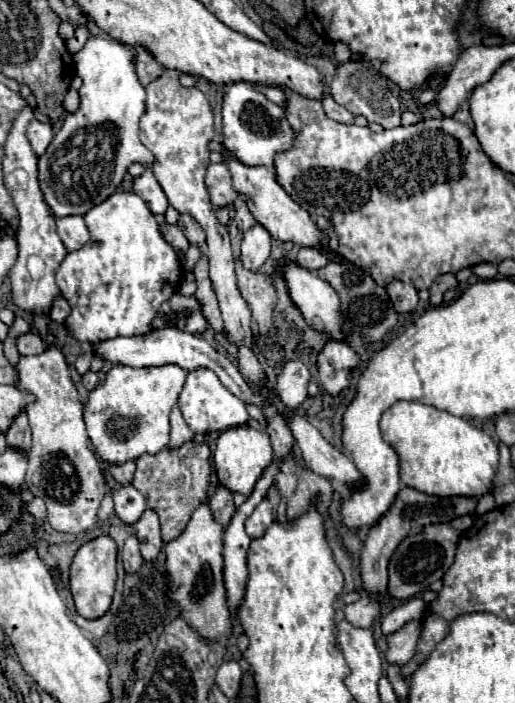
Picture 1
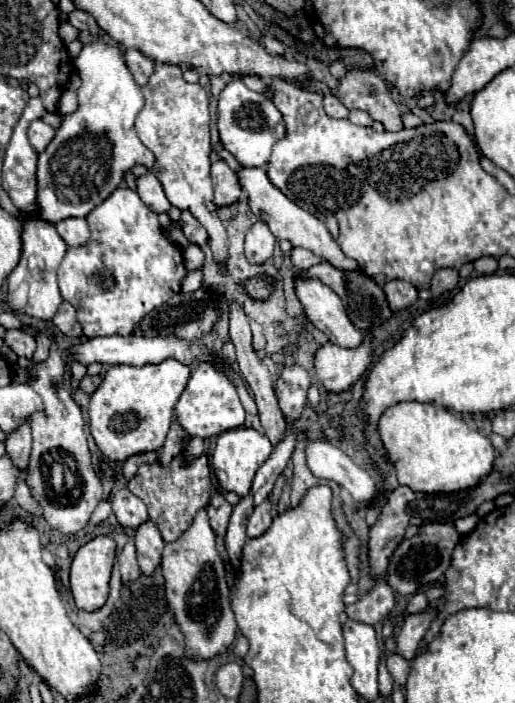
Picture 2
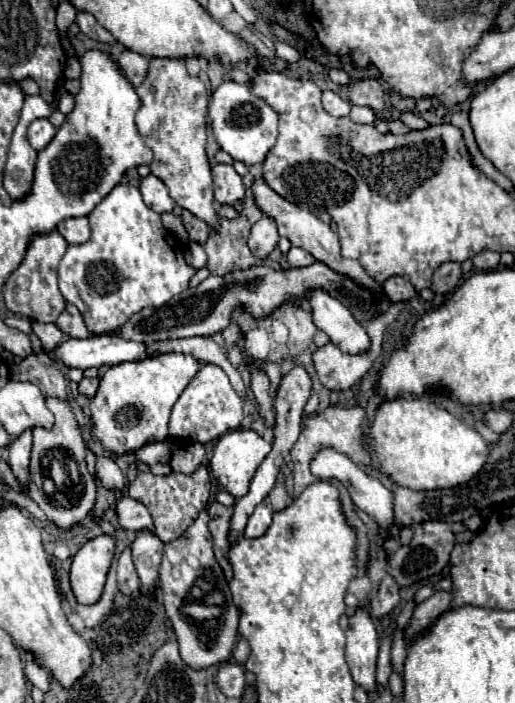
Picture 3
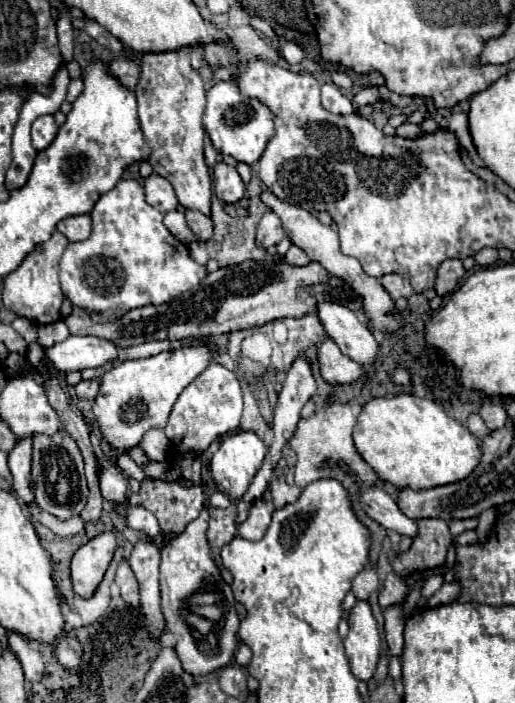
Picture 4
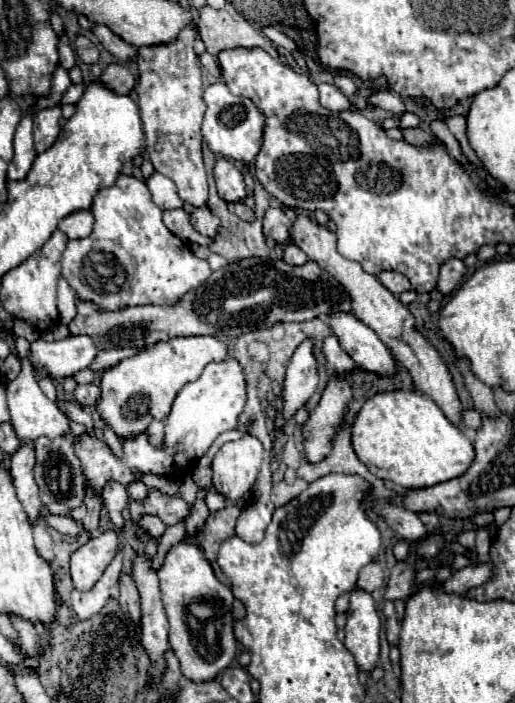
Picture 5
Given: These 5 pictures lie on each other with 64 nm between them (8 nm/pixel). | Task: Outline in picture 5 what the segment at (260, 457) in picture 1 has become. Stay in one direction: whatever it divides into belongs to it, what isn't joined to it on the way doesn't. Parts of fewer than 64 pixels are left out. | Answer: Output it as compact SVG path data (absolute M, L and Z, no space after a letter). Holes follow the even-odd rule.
M244 436L226 442L212 460L212 484L218 494L230 502L240 502L254 486L264 458L262 442L256 436Z

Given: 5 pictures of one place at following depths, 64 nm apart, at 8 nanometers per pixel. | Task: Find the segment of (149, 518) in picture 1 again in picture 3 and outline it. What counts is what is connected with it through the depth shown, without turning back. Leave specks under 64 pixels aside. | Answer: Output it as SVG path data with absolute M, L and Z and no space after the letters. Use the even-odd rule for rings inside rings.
M148 530L140 532L132 544L132 560L142 584L140 592L144 592L144 596L152 596L152 592L156 592L162 548L164 548L162 540Z

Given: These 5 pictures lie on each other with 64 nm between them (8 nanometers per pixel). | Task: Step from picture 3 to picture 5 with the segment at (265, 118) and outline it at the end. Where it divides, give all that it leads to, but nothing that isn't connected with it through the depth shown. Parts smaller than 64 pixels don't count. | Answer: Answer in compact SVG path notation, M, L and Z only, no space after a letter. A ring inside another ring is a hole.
M216 82L204 90L204 102L206 102L206 114L202 122L202 138L210 152L216 156L242 160L242 162L254 162L260 146L262 146L262 130L264 130L264 116L254 106L252 100L234 96L224 82Z

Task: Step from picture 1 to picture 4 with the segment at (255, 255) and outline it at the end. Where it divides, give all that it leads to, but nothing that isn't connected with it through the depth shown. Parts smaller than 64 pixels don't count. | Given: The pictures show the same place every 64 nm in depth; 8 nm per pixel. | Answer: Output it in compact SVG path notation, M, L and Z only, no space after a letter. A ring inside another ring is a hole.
M268 210L268 212L262 216L260 224L258 224L256 242L258 242L260 246L264 246L264 248L270 248L270 246L276 246L282 238L286 238L286 234L284 234L284 228L282 228L282 224L280 224L280 218L278 218L272 210Z

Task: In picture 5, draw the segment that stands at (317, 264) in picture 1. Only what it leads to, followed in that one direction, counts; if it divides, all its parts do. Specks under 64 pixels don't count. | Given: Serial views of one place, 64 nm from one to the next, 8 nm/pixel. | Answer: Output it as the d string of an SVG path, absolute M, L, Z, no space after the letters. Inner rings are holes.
M286 244L284 248L284 262L290 266L300 266L308 260L308 256L296 246L296 244Z

